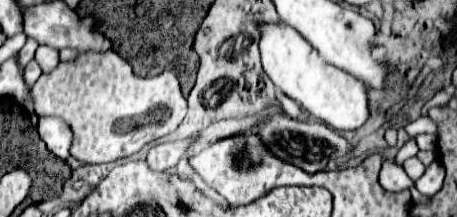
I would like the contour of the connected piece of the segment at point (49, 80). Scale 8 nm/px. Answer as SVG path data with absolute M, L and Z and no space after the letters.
M114 50L104 54L82 52L76 62L58 64L52 72L42 74L30 92L36 114L50 114L66 120L66 124L72 128L70 154L84 164L104 164L132 156L146 144L172 134L186 116L186 98L182 96L178 78L172 72L166 70L154 78L140 78Z

